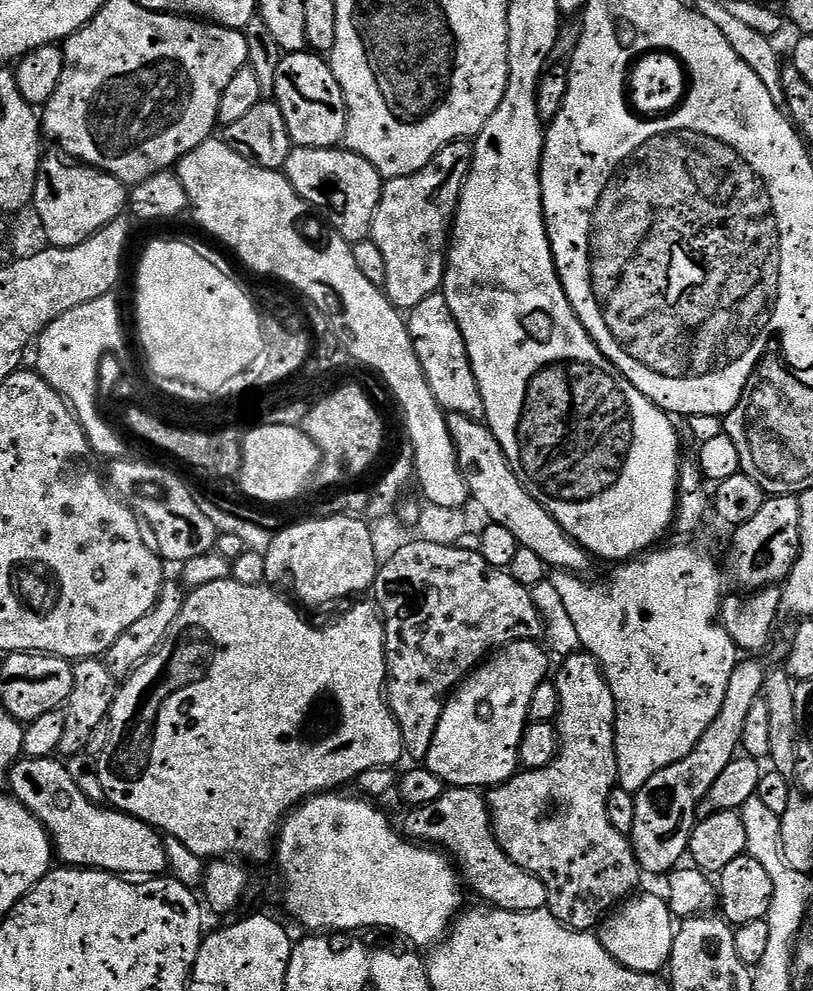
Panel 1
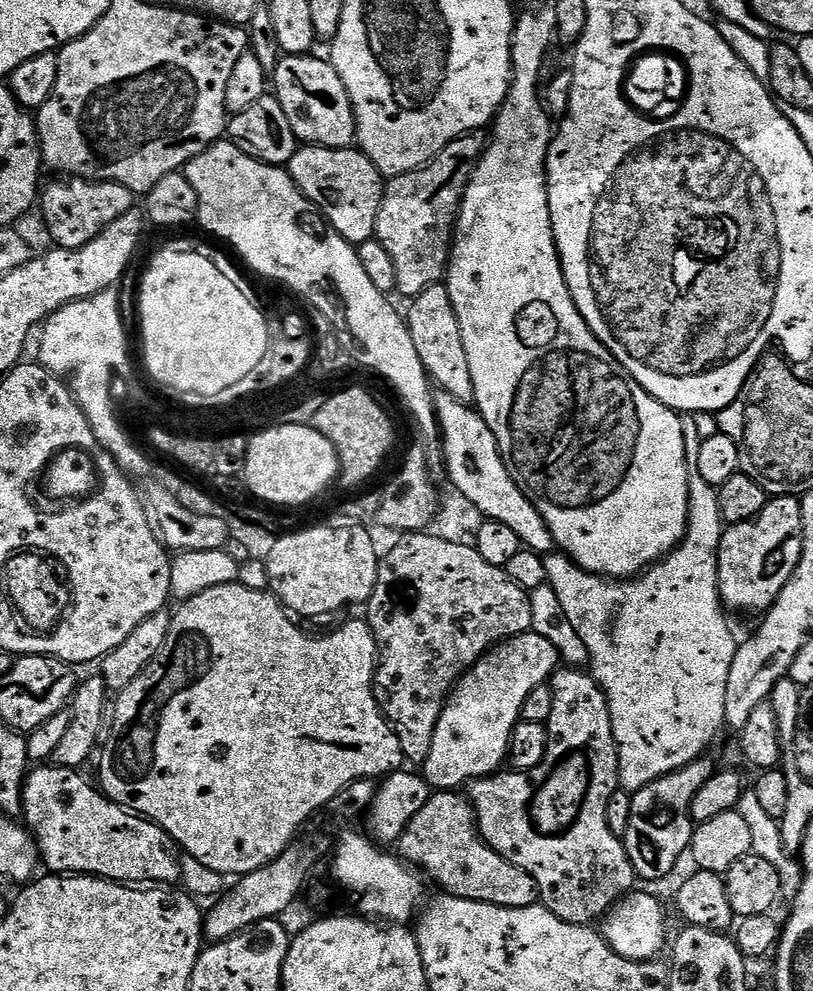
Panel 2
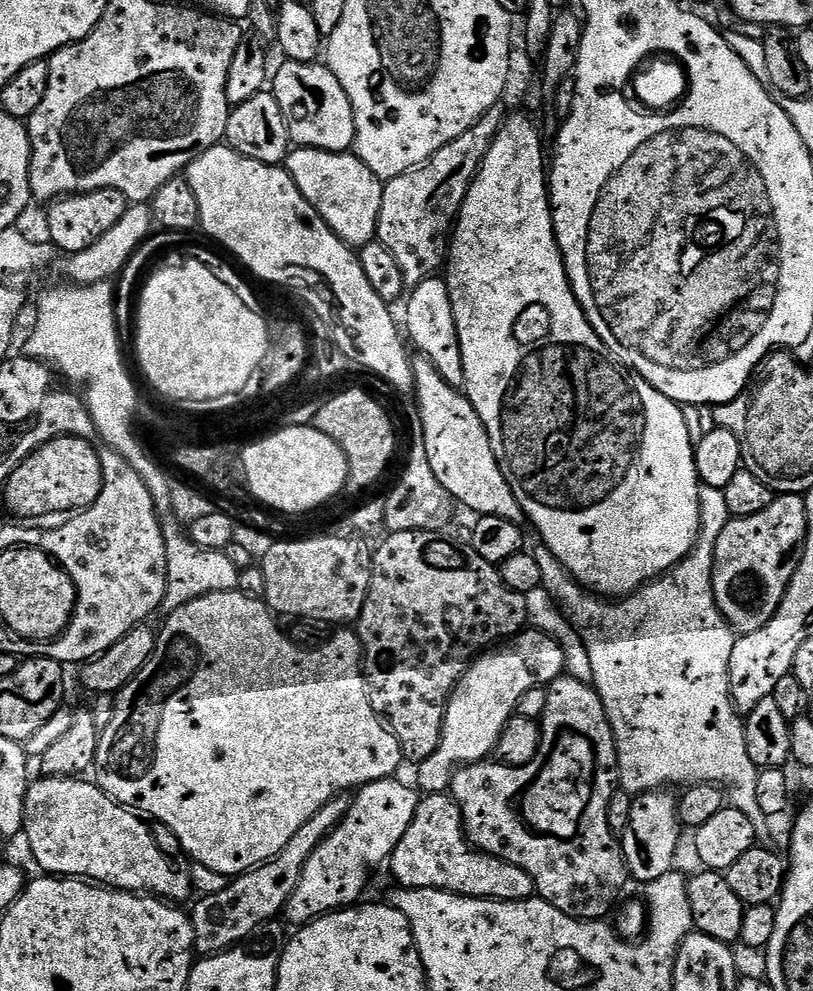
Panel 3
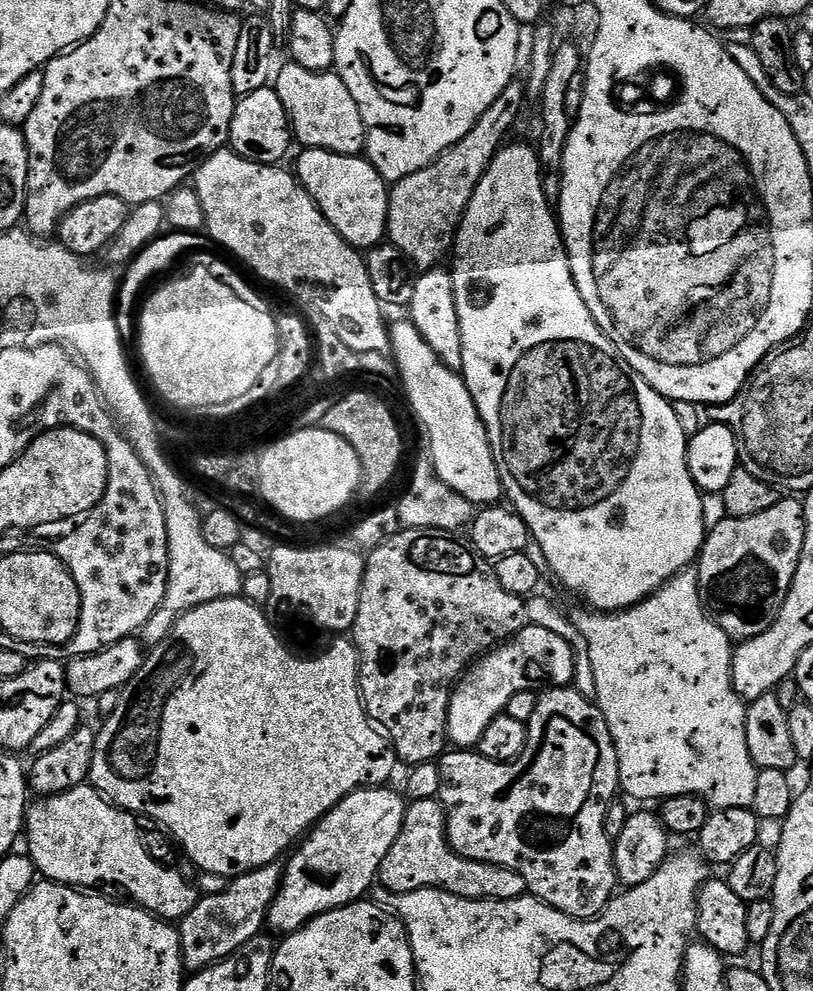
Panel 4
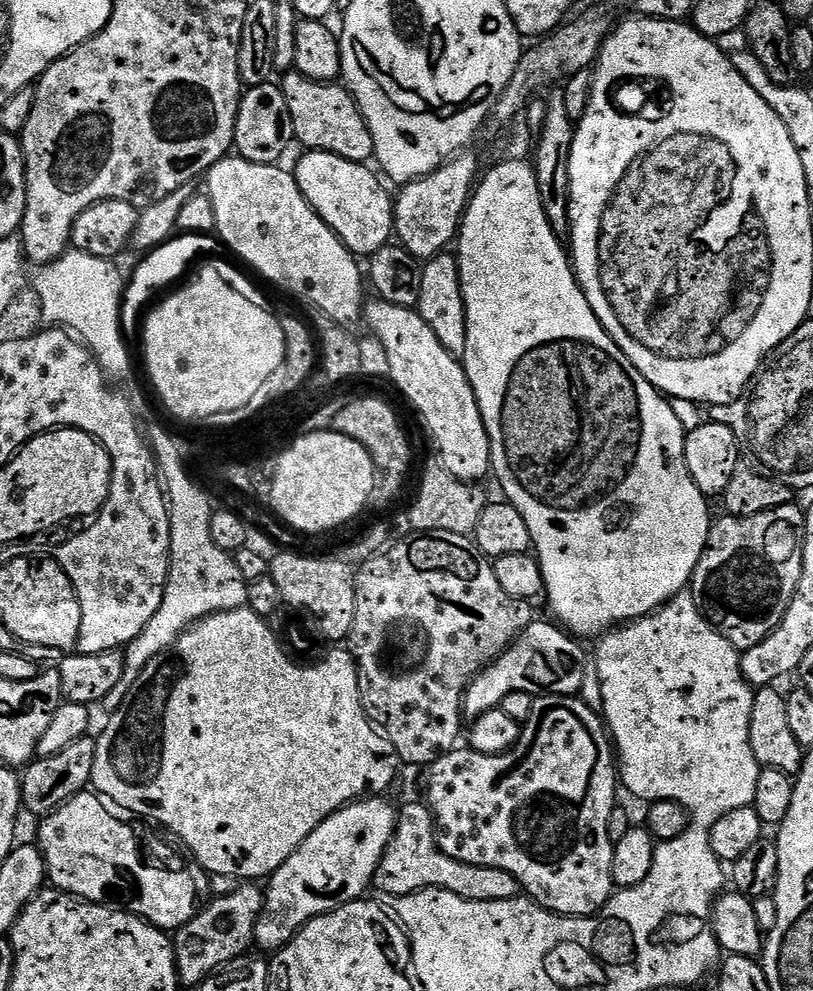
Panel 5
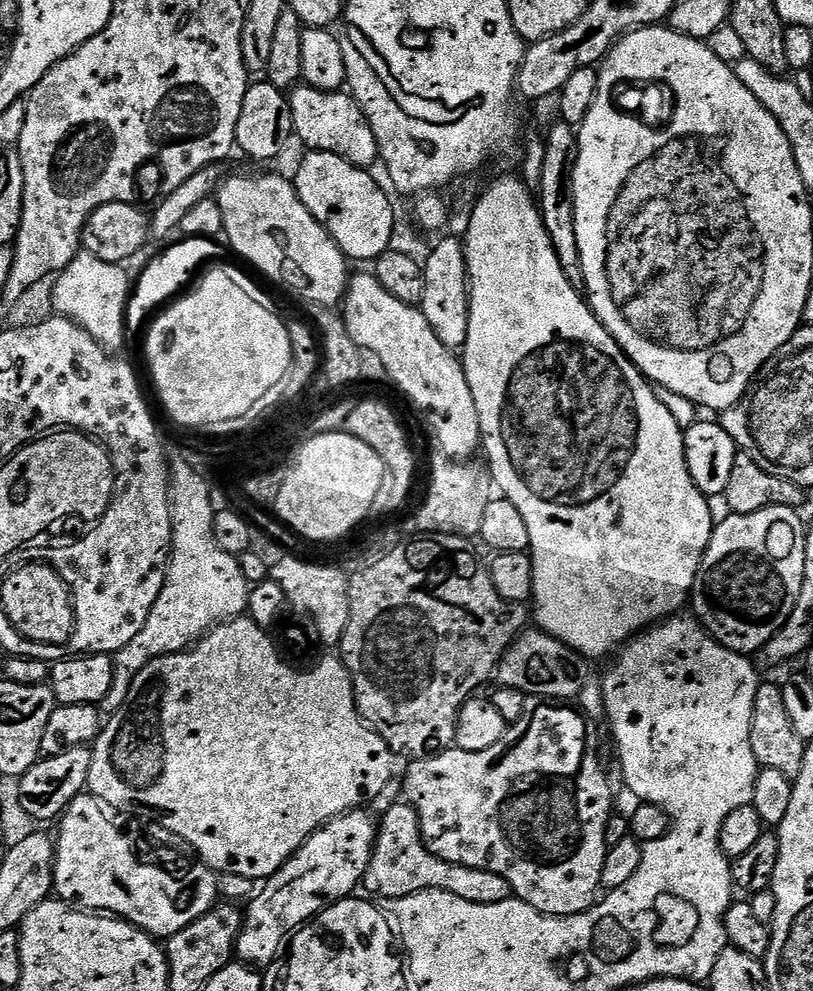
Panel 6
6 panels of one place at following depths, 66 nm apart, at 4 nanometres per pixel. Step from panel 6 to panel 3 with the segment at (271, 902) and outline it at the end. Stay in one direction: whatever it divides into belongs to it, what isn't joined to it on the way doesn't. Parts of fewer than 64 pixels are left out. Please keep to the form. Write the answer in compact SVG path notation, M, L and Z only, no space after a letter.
M400 778L375 780L365 784L352 797L352 805L346 818L310 854L302 866L298 886L284 905L283 915L292 926L303 926L328 912L355 905L361 899L368 875L380 863L391 861L394 846L402 842L402 834L414 822L414 810L418 810L421 793L406 785Z

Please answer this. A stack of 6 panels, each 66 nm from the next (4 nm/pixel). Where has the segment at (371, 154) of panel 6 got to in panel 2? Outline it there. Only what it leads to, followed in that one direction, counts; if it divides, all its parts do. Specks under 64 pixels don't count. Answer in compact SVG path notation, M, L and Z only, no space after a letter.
M316 54L284 56L276 63L274 79L275 98L282 110L286 110L286 118L290 118L290 130L294 130L297 141L318 148L347 148L356 140L356 115L352 112L348 91L342 78L338 78L335 66L327 59L319 60Z

